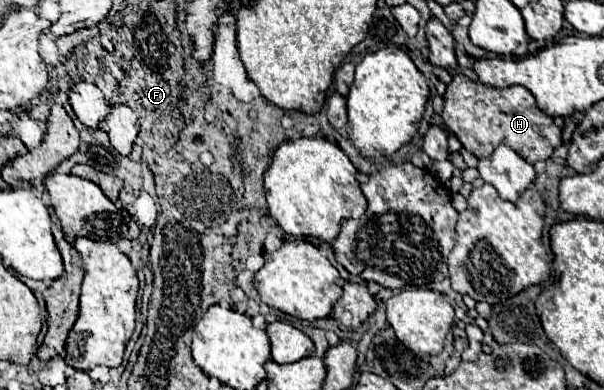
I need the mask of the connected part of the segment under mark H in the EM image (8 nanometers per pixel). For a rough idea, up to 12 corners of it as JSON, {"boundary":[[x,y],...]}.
{"boundary":[[461,73],[443,121],[477,159],[509,145],[549,159],[561,129],[519,85]]}

